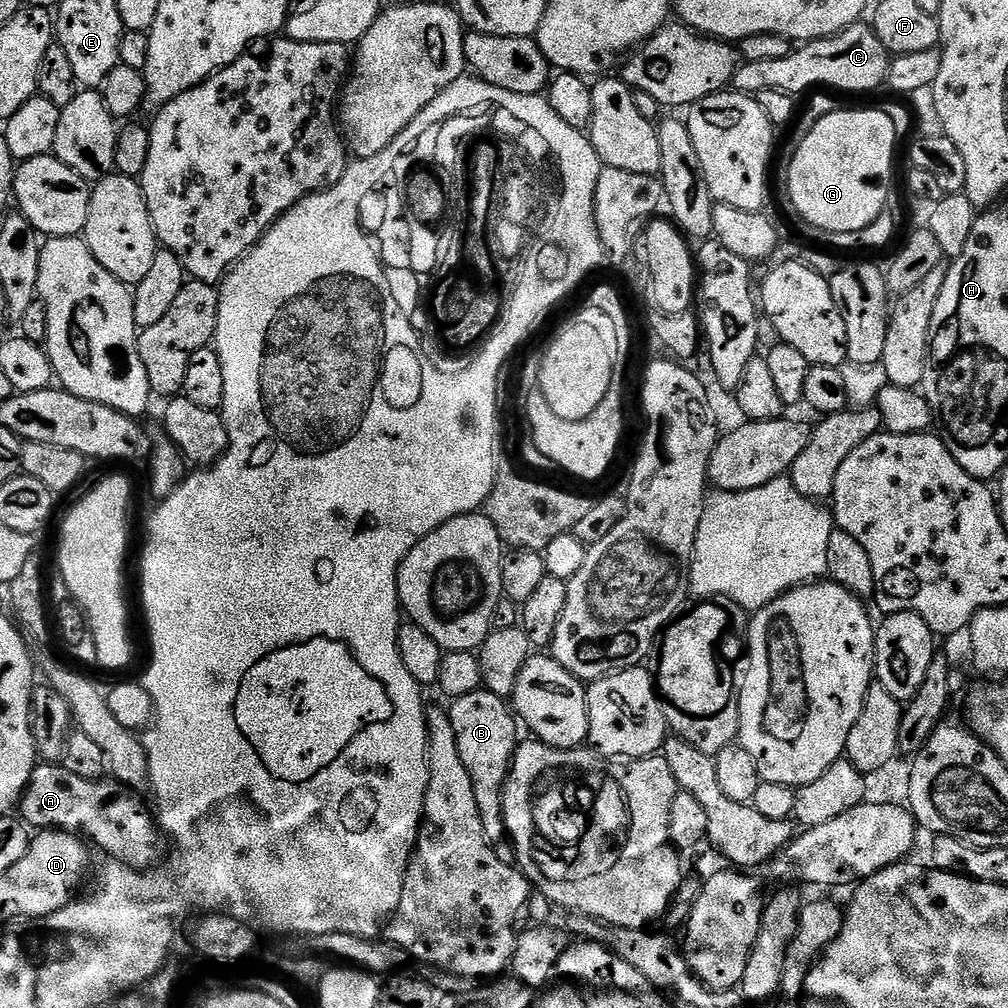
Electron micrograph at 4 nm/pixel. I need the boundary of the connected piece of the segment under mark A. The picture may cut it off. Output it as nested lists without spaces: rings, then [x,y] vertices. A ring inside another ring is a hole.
[[[40,762],[37,763],[36,768],[32,772],[32,776],[28,779],[28,784],[24,788],[24,795],[20,797],[20,803],[18,805],[18,816],[21,821],[29,829],[32,830],[55,830],[58,832],[71,832],[73,834],[83,834],[93,845],[97,844],[98,847],[101,848],[104,852],[109,852],[110,855],[113,856],[116,860],[121,860],[123,867],[128,870],[144,870],[149,866],[155,865],[157,863],[156,860],[156,851],[159,850],[160,844],[156,841],[156,836],[158,837],[158,826],[156,822],[153,820],[151,815],[148,816],[144,813],[144,808],[140,805],[139,795],[136,794],[124,794],[128,796],[120,796],[120,792],[122,793],[121,785],[117,784],[115,780],[111,778],[101,778],[98,780],[87,780],[86,778],[78,778],[78,774],[70,774],[70,770],[66,770],[59,763],[56,762]]]

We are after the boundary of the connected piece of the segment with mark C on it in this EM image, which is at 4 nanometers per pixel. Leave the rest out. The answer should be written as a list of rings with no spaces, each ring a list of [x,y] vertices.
[[[864,22],[851,24],[836,36],[824,40],[814,40],[789,51],[786,58],[774,62],[744,62],[736,69],[731,87],[745,94],[755,94],[762,90],[782,90],[801,94],[807,88],[825,84],[825,89],[841,88],[844,92],[872,92],[888,79],[890,53],[878,42],[878,34]]]

